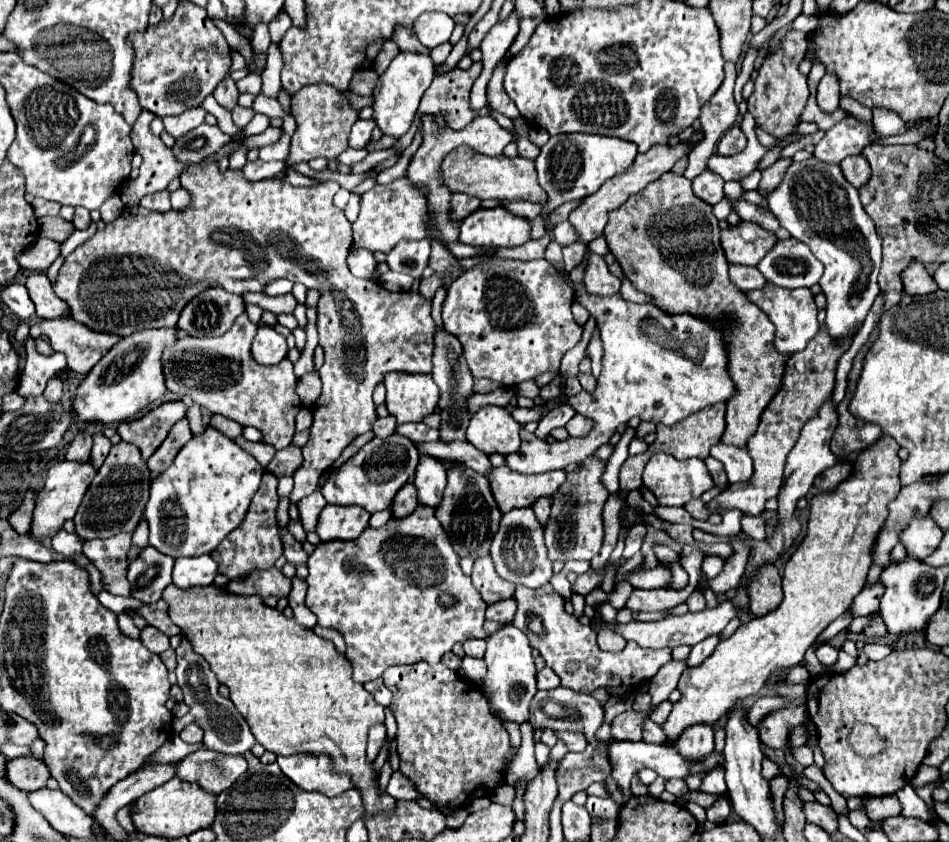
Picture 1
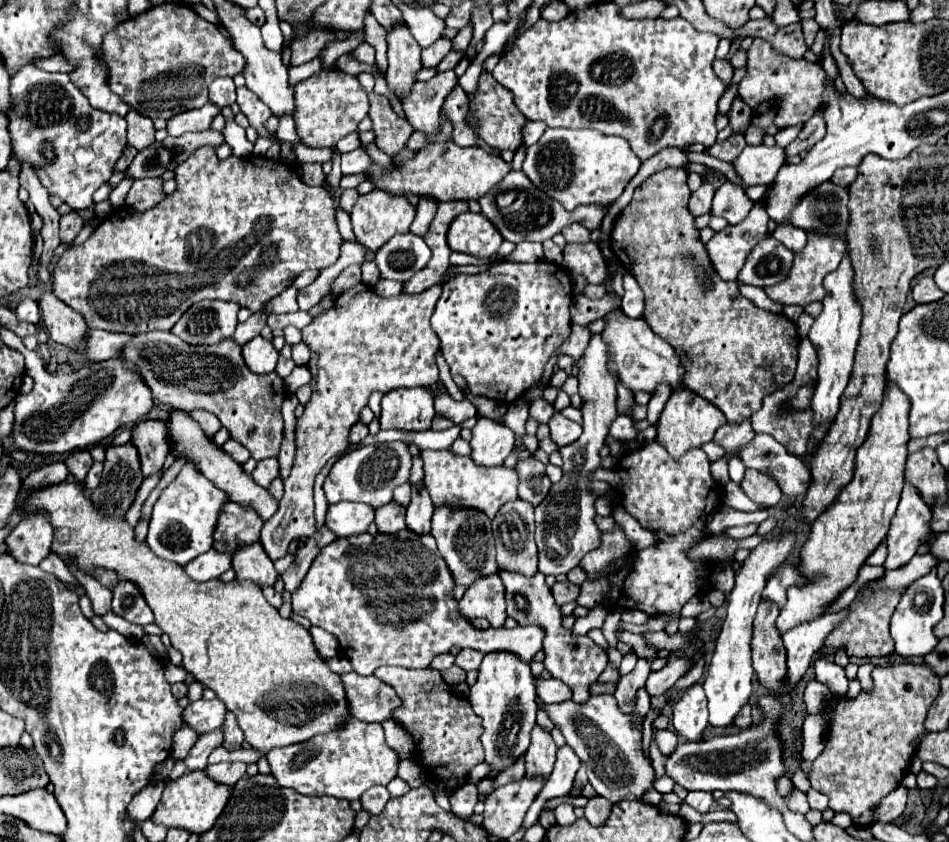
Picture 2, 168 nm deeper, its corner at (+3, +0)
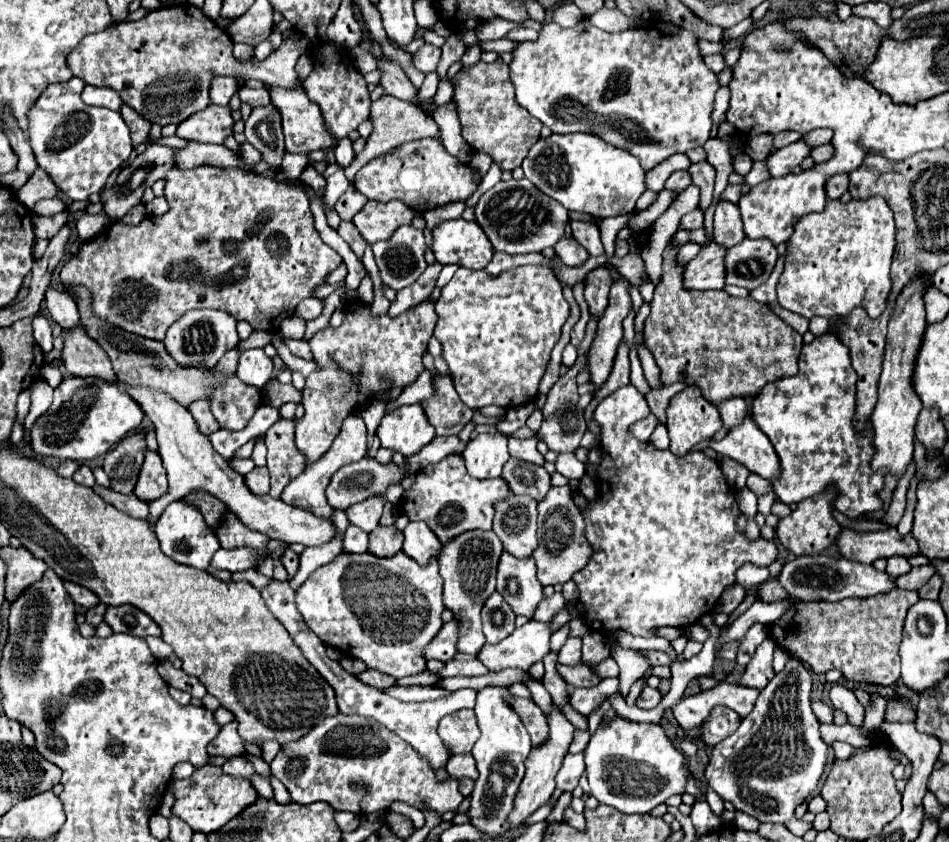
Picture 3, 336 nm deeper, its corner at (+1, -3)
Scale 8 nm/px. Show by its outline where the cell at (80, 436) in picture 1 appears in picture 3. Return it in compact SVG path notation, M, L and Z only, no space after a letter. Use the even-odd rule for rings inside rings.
M80 466L80 468L74 472L72 480L78 482L78 484L84 484L84 486L94 486L94 474L92 474L92 470L90 470L88 466Z

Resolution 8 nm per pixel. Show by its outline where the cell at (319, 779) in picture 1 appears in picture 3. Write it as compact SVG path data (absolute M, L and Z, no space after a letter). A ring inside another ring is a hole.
M336 714L324 718L306 736L284 744L270 762L270 772L286 786L292 800L298 804L312 804L324 800L336 810L354 814L368 814L374 810L388 810L392 800L408 802L410 806L428 804L440 814L456 810L464 796L458 792L458 780L436 780L436 772L426 760L400 736L388 728L356 714Z

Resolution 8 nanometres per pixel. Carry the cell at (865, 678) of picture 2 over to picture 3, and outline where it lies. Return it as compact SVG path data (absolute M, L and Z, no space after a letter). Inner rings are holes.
M870 694L870 702L864 712L864 730L876 730L884 722L884 710L886 710L886 700L880 694Z

